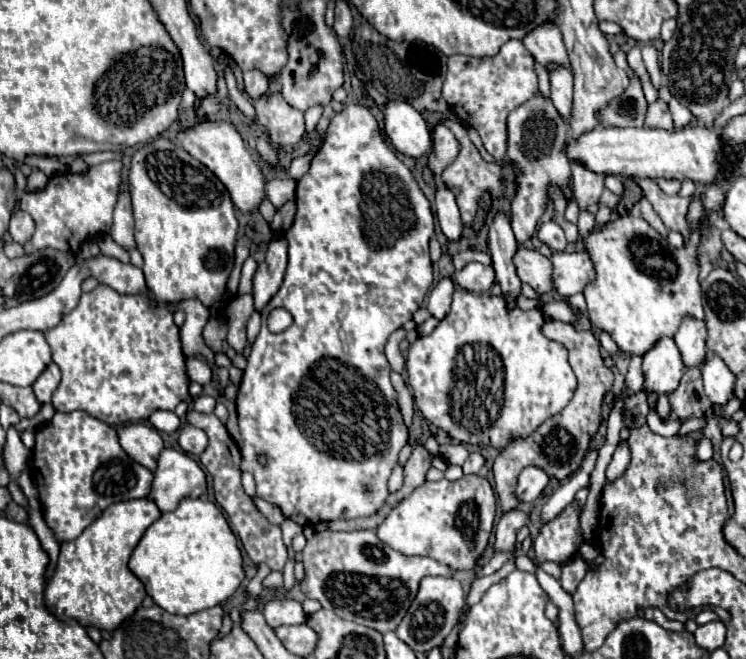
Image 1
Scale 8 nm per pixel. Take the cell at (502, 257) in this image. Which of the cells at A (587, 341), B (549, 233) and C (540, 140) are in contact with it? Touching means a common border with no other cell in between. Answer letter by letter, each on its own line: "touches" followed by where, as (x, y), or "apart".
A: apart
B: apart
C: touches (513, 232)

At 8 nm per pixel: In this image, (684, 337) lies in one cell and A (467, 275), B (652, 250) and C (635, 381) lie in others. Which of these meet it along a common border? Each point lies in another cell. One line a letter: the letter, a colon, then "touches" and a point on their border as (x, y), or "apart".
A: apart
B: touches (683, 319)
C: apart

